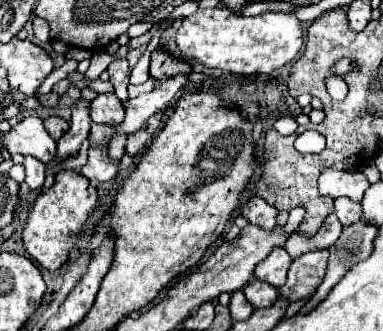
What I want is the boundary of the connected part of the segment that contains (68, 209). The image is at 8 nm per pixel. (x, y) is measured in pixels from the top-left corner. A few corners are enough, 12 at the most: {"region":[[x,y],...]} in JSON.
{"region":[[61,170],[29,204],[27,252],[57,270],[97,204],[95,186]]}

